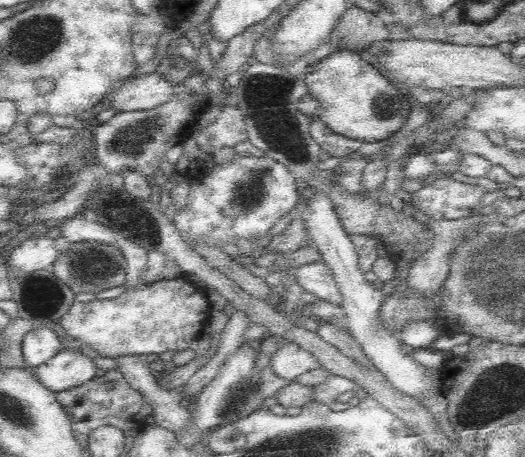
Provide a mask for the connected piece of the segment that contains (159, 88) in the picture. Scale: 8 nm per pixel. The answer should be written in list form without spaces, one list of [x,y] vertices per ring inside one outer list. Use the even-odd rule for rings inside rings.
[[[159,74],[133,76],[111,94],[112,109],[119,112],[152,110],[171,99],[174,85]]]

